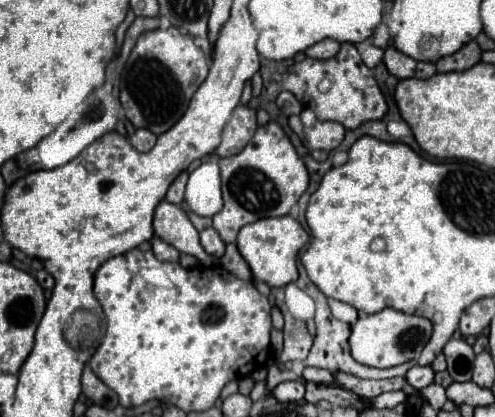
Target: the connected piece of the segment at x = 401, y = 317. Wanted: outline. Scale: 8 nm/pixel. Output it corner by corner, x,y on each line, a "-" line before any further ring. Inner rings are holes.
384,308
382,312
376,314
362,314
356,324
352,324
352,334
350,334
350,350
352,358
360,364
366,366
376,366
376,368
392,368
404,362
414,362
422,348
428,344
432,336
432,322
424,316
414,316
414,314
404,314
394,308

